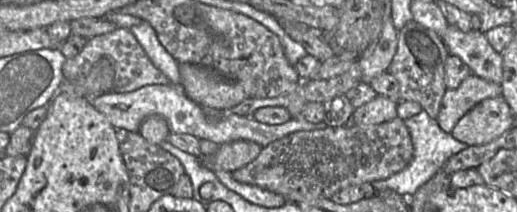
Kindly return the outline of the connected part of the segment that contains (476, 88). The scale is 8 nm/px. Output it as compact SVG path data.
M474 74L455 89L446 89L436 118L440 128L451 133L459 119L486 98L500 96L501 84L484 80Z

